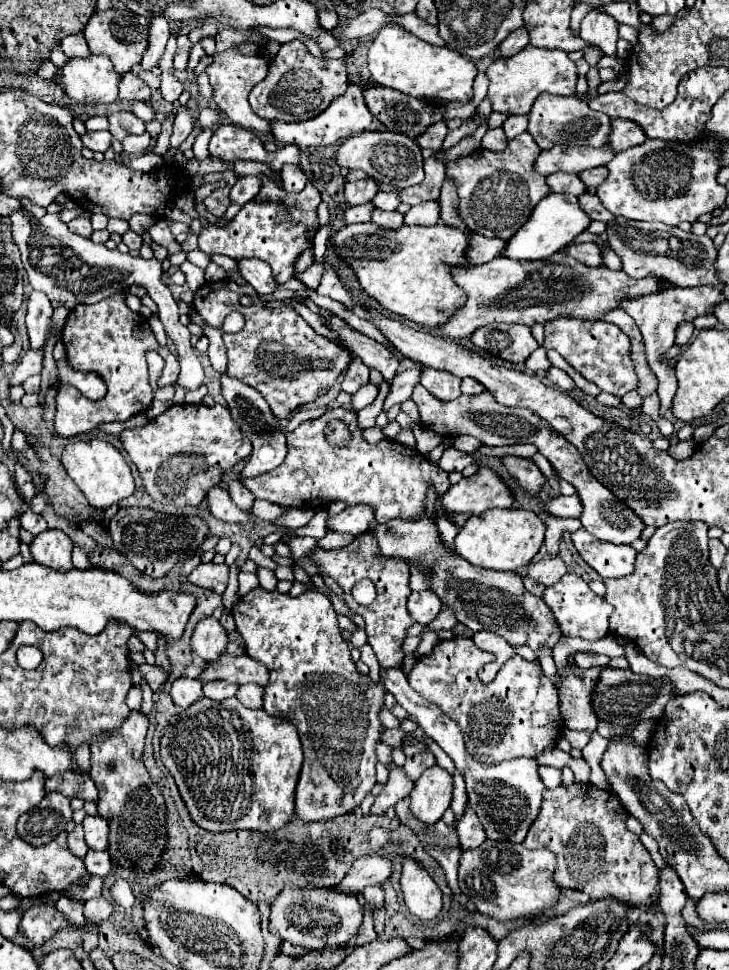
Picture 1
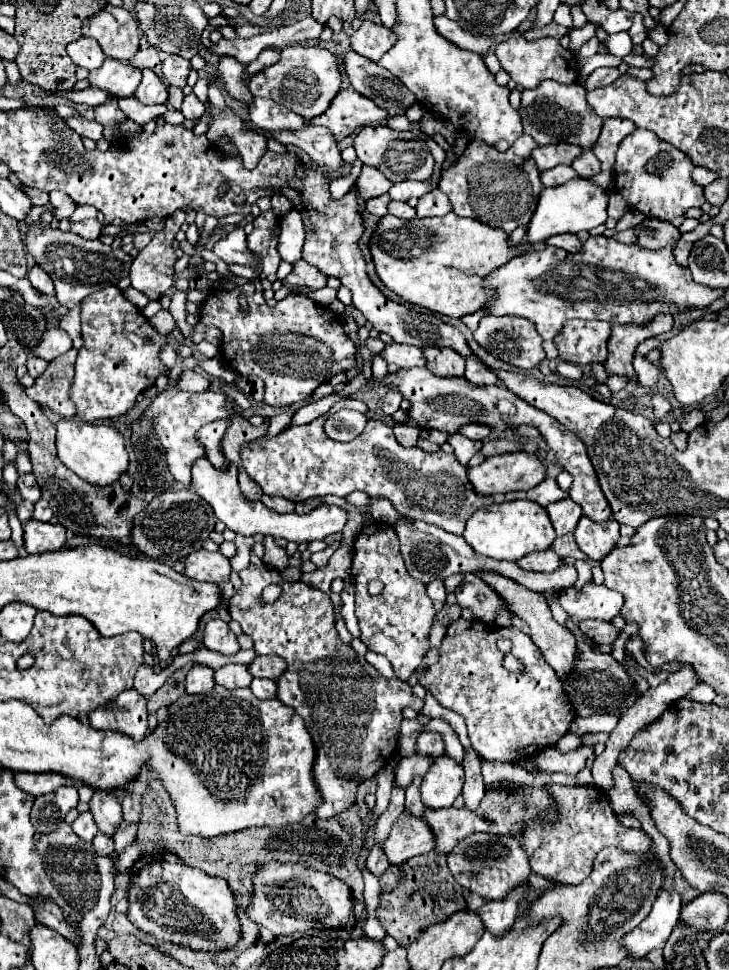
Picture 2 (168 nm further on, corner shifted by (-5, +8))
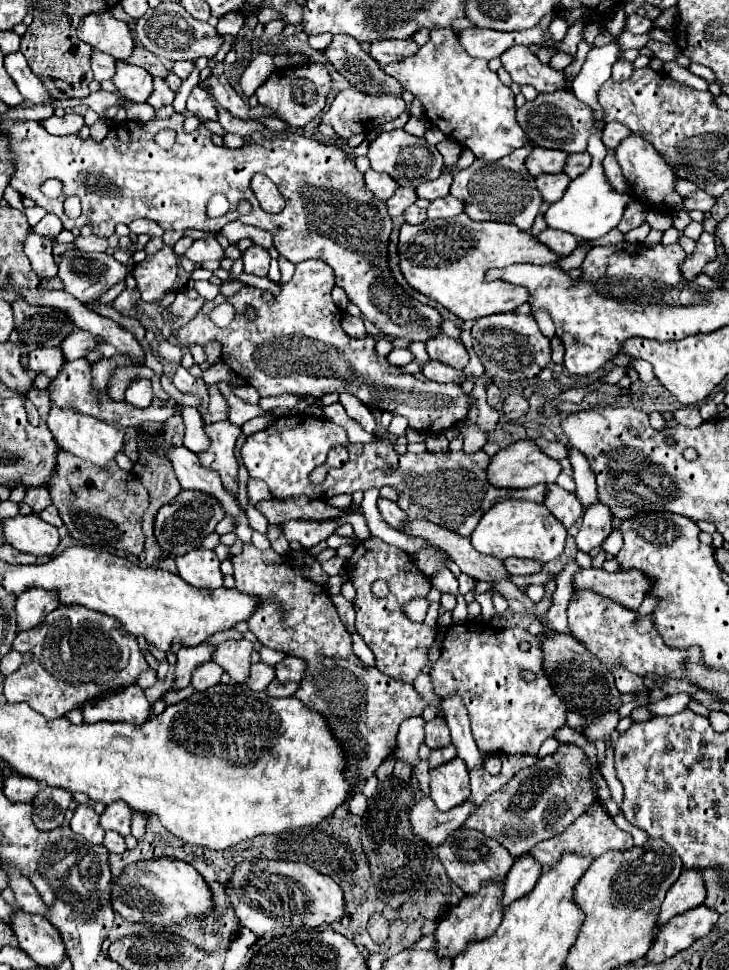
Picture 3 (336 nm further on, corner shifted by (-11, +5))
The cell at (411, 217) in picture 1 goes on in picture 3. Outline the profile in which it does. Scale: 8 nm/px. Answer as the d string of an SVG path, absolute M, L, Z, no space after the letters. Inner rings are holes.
M452 195L440 197L430 203L428 207L428 219L450 219L464 211L464 203Z

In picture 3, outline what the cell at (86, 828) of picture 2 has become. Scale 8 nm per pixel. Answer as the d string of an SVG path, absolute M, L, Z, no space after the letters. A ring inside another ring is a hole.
M78 805L74 809L74 815L70 819L70 829L78 835L82 835L86 841L90 841L92 845L102 845L104 839L104 829L100 829L98 823L98 815L92 807L88 805Z

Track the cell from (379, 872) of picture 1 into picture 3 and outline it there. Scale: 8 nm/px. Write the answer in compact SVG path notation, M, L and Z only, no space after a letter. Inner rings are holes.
M420 799L410 811L412 831L432 847L438 847L452 831L460 829L474 811L476 805L470 799L450 811L438 811L432 799Z

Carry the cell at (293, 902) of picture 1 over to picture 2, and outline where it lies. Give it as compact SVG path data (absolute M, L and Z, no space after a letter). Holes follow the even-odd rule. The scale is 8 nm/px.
M270 862L254 876L254 898L248 906L248 914L274 936L282 936L314 928L344 928L352 918L352 908L354 898L342 880L300 864Z

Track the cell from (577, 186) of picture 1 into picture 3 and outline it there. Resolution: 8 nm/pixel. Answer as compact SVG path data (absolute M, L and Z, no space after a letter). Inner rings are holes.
M564 173L540 175L540 177L536 177L536 189L540 191L540 197L542 197L542 201L544 201L546 205L556 203L556 201L564 195L568 183L570 183L570 179L568 179Z

